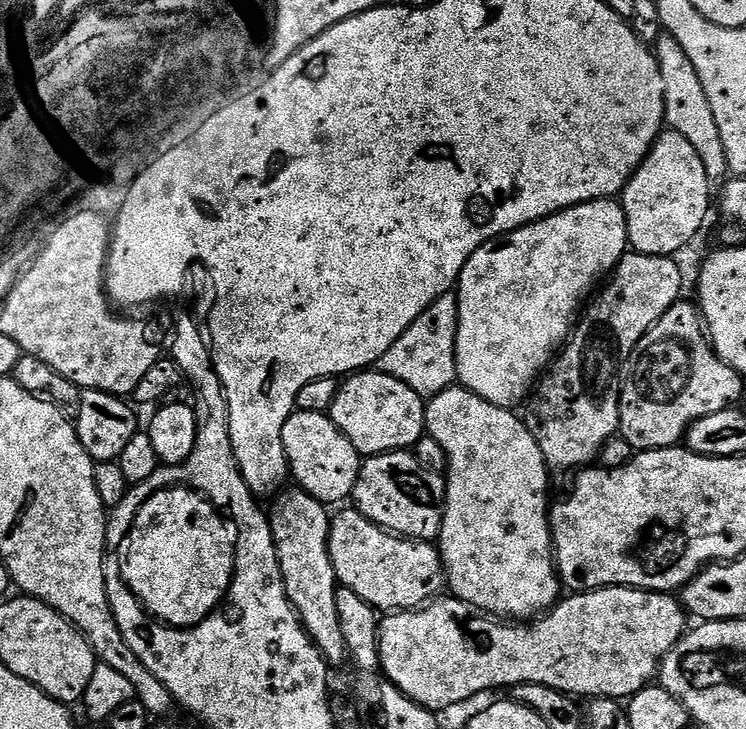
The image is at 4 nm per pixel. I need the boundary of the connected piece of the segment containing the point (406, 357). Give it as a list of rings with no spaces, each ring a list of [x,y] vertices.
[[[455,295],[438,298],[404,331],[402,338],[382,354],[379,371],[406,382],[406,386],[425,398],[445,392],[457,383],[456,331],[459,321]]]

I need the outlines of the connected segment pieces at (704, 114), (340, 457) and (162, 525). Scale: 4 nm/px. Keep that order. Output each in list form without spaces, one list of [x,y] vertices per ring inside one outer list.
[[[662,34],[655,40],[654,55],[662,74],[665,125],[671,131],[682,134],[682,138],[686,138],[686,142],[690,142],[690,146],[698,150],[698,158],[702,158],[702,166],[706,166],[709,181],[723,181],[730,172],[726,146],[722,146],[722,134],[718,134],[714,110],[710,110],[710,102],[706,98],[706,90],[702,90],[702,82],[698,82],[698,70],[694,70],[694,62],[686,58],[686,50],[682,50],[679,42],[667,34]]]
[[[295,411],[284,427],[284,453],[290,461],[290,472],[295,483],[304,491],[313,493],[318,500],[349,499],[356,490],[358,453],[349,444],[346,434],[338,430],[331,415],[323,412]]]
[[[173,486],[154,493],[139,508],[132,523],[121,566],[124,583],[155,619],[173,628],[192,628],[224,603],[236,572],[236,523],[206,496],[187,486]]]

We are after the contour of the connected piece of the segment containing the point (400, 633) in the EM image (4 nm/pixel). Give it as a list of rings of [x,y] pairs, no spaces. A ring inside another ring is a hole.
[[[595,588],[593,592],[577,592],[563,597],[543,618],[533,619],[531,622],[509,622],[504,618],[497,618],[491,614],[485,614],[480,609],[470,606],[466,602],[455,598],[436,598],[424,605],[423,608],[413,608],[411,612],[394,612],[385,615],[380,620],[380,667],[387,680],[406,698],[418,702],[424,708],[441,710],[451,704],[464,704],[491,688],[511,689],[517,684],[545,684],[559,692],[566,692],[573,697],[581,698],[631,698],[643,688],[653,683],[654,677],[659,673],[660,662],[664,655],[686,635],[684,628],[684,616],[686,609],[675,595],[666,592],[645,592],[643,588]]]

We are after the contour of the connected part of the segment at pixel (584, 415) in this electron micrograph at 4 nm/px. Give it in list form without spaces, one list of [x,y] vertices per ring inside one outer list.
[[[633,251],[625,254],[607,281],[608,289],[591,301],[592,309],[590,304],[546,375],[535,385],[527,401],[526,423],[549,465],[561,464],[564,468],[576,469],[591,465],[599,457],[604,443],[617,435],[620,426],[622,360],[616,356],[631,356],[640,339],[664,317],[666,310],[681,299],[680,287],[684,284],[684,276],[676,262],[670,256],[647,256]]]

